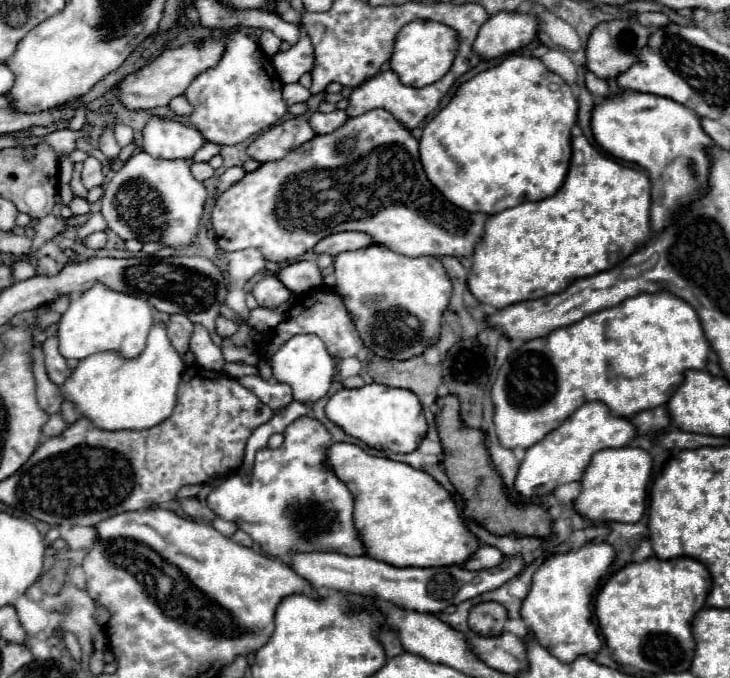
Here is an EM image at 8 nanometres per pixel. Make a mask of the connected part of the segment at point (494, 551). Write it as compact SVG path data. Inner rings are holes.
M482 544L482 546L476 550L476 554L472 554L472 558L464 564L464 568L468 568L468 570L494 568L494 566L498 566L502 560L504 560L504 554L502 554L498 548Z

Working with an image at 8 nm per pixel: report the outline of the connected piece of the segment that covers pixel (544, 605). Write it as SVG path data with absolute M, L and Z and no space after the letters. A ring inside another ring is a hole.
M586 542L576 550L552 554L533 575L530 594L522 602L522 618L536 640L560 662L572 662L578 656L600 650L602 642L594 624L594 596L614 558L616 552L608 542Z

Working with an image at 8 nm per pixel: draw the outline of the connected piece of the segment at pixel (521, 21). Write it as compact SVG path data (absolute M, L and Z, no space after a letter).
M498 12L490 16L476 40L474 50L482 58L498 58L528 46L538 32L538 20L526 12Z

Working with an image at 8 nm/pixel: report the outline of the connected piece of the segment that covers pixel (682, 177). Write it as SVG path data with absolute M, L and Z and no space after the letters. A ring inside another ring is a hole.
M622 90L620 94L602 98L592 108L590 126L594 140L602 150L620 160L634 160L650 174L650 224L654 232L668 226L668 218L672 218L672 210L676 210L676 206L692 202L692 198L700 198L700 194L708 188L710 162L706 148L714 142L702 130L700 118L686 106L670 98Z

